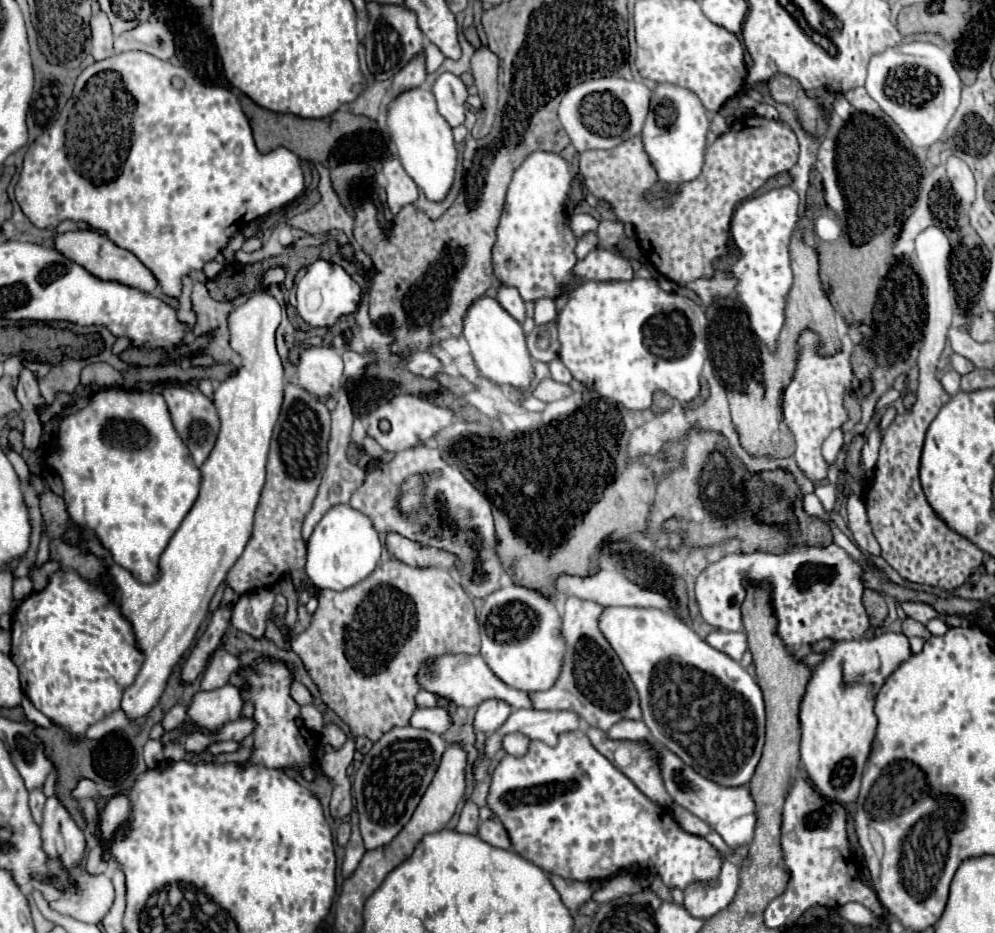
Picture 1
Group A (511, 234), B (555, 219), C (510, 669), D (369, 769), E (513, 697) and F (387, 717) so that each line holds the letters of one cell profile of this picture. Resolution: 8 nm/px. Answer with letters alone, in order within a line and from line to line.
A B
C
D
E
F

